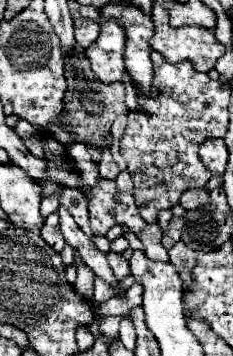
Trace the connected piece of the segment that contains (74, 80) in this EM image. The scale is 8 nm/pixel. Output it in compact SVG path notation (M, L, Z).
M75 47L65 55L65 77L67 77L65 109L63 109L59 121L49 125L49 133L65 147L69 147L75 141L83 141L83 143L89 143L93 149L99 149L103 155L105 179L115 179L119 175L119 167L113 161L113 155L107 147L107 133L109 133L111 123L119 115L129 113L129 107L125 105L125 83L105 85L103 81L97 81L95 73L91 71L89 59L81 47Z

